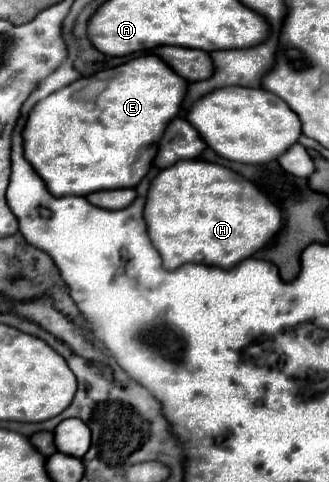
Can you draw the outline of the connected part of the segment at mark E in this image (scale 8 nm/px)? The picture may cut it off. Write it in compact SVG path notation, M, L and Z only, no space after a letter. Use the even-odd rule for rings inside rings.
M149 54L149 56L139 56L139 58L133 58L117 68L111 68L111 70L103 70L103 72L97 72L93 76L87 76L87 78L81 78L65 88L61 88L59 92L53 92L51 96L47 96L45 100L37 102L35 108L31 110L29 114L29 120L27 120L27 126L23 130L23 138L25 138L25 158L27 162L35 168L35 172L45 180L49 192L53 196L87 196L89 192L99 192L99 190L109 190L109 188L135 188L145 176L147 172L151 170L153 166L153 160L157 156L157 148L159 146L159 140L161 136L165 134L165 128L169 126L169 122L173 118L179 116L181 112L181 104L185 100L185 92L187 92L187 86L189 82L187 80L181 80L181 76L177 76L177 72L173 72L169 68L169 64L165 64L165 60L161 60L159 56L155 54Z

